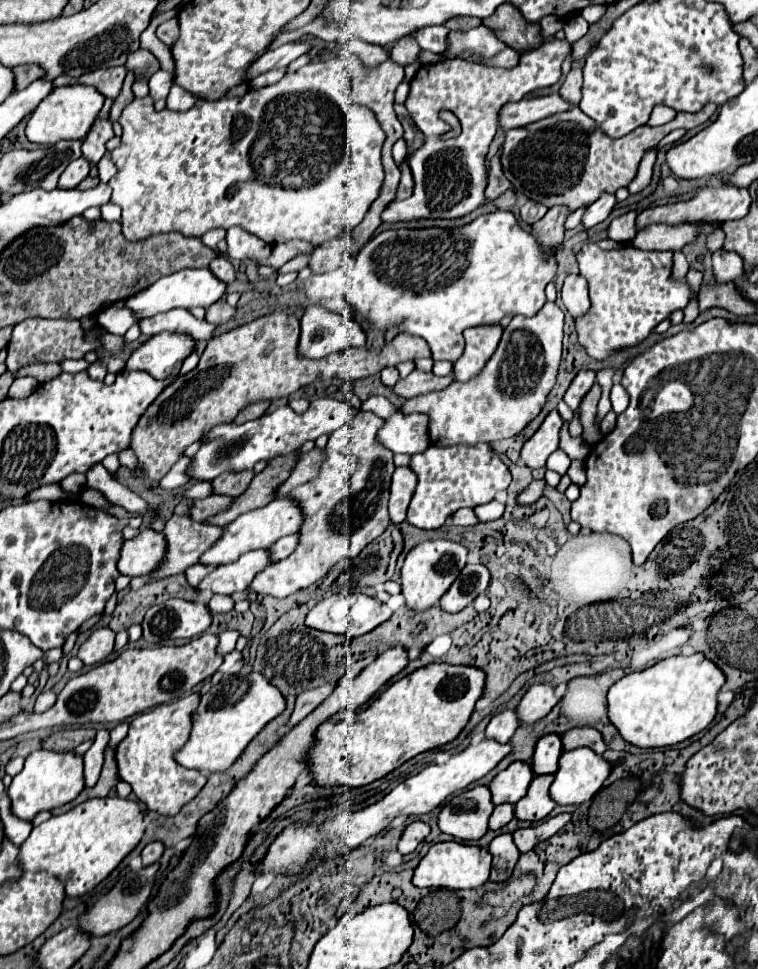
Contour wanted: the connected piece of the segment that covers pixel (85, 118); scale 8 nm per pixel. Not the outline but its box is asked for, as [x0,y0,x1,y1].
[25,85,105,145]

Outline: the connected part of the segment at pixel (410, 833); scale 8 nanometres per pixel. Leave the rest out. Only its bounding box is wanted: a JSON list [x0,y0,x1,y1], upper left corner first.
[397,821,429,855]

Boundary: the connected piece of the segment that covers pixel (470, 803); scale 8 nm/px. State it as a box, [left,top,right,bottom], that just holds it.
[437,785,491,841]

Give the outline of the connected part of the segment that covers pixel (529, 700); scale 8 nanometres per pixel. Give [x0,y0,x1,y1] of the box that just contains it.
[517,683,559,723]

